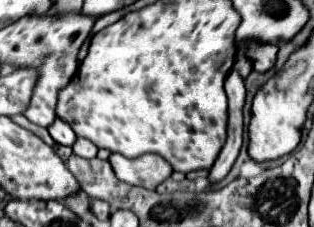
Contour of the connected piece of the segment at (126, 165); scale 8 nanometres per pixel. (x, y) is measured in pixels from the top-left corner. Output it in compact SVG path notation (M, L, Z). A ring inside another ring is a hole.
M112 153L110 163L120 181L130 185L140 185L146 189L156 189L174 171L170 163L156 153L146 153L134 159L128 159L120 153Z

